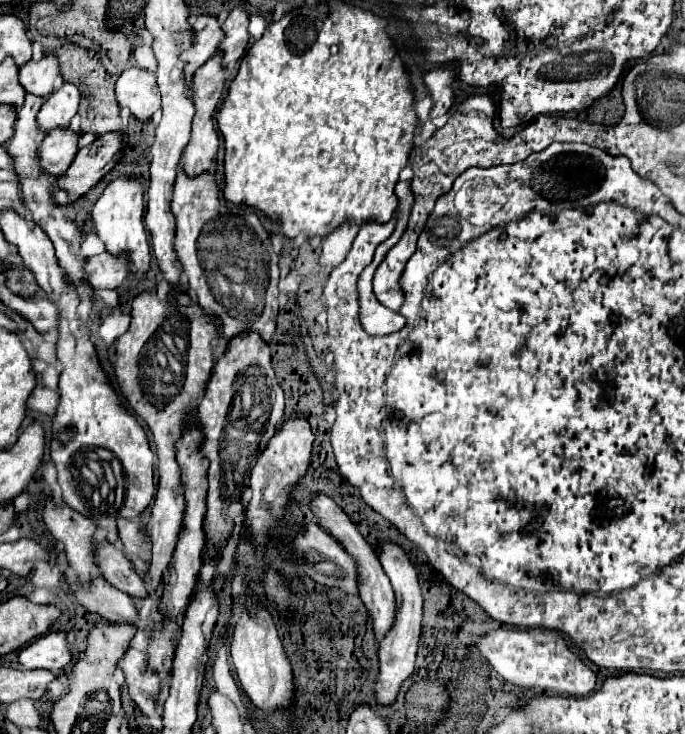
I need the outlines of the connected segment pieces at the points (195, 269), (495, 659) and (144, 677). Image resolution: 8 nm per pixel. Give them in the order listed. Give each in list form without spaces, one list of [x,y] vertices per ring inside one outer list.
[[[182,169],[178,171],[174,185],[172,213],[176,217],[174,249],[198,305],[206,311],[206,315],[220,321],[220,337],[230,341],[240,333],[254,331],[264,341],[270,341],[278,317],[278,255],[274,253],[270,237],[260,225],[258,215],[230,215],[228,205],[218,199],[218,185],[210,173],[188,177]]]
[[[498,629],[488,631],[476,643],[480,655],[488,661],[496,673],[500,673],[506,681],[520,687],[540,687],[552,693],[564,693],[582,697],[594,691],[596,675],[590,667],[568,649],[566,641],[558,631],[550,629]]]
[[[130,647],[124,653],[124,657],[116,663],[116,667],[124,677],[132,701],[144,715],[152,715],[158,709],[156,699],[160,695],[160,689],[158,689],[158,677],[146,671],[146,657],[148,655],[144,651]]]

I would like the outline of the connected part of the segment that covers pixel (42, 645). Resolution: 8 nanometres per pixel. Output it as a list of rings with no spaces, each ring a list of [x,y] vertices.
[[[48,633],[32,641],[18,655],[18,661],[24,669],[48,669],[60,671],[72,659],[70,647],[66,645],[64,633]]]

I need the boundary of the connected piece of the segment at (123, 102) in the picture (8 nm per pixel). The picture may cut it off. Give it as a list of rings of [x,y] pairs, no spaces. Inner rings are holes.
[[[128,67],[116,81],[116,99],[120,109],[128,107],[138,123],[146,123],[160,109],[160,91],[156,77],[138,67]]]

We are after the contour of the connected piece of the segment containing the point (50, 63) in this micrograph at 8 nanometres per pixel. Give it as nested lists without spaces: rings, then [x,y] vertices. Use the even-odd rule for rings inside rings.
[[[44,55],[40,61],[28,61],[20,73],[18,81],[26,93],[46,99],[54,91],[54,79],[58,75],[58,59],[54,55]]]

